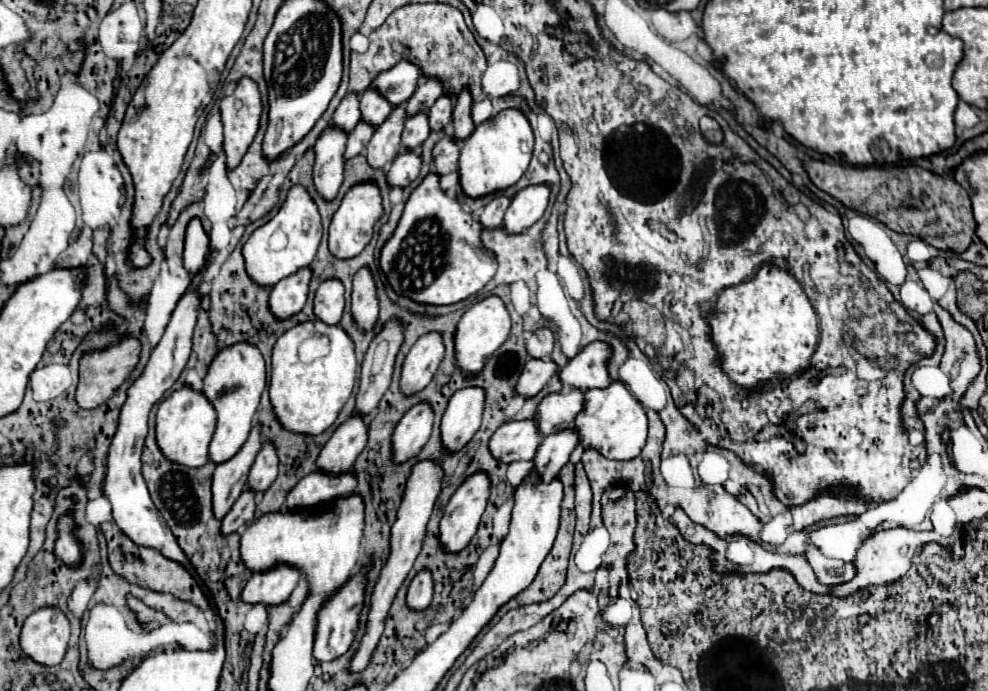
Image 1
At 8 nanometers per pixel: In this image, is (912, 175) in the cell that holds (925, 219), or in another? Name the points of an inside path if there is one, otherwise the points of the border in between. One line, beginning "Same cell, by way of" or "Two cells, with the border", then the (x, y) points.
Same cell, by way of (921, 206)

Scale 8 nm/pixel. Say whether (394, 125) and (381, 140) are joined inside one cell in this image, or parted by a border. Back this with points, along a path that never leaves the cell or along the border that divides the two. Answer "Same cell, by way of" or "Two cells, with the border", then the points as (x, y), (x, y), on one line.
Same cell, by way of (386, 131)

